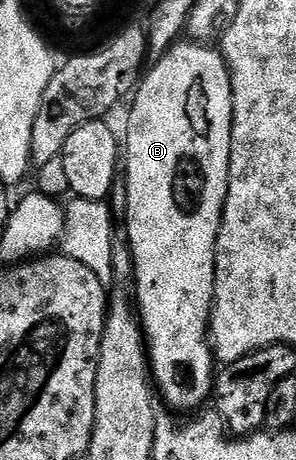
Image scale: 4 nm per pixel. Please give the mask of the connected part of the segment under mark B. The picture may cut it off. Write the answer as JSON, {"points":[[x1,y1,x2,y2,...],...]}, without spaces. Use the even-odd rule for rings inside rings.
{"points":[[177,41,173,43,165,55,159,56,155,61,156,64,141,78,138,86,135,88,134,96,136,100,132,103,132,112,128,115,128,143,126,139,126,171,128,167,128,180,126,186,128,188,128,209,126,218,129,219,128,223,128,243,132,246,132,263,136,266,136,295,134,291,134,299,138,304,138,318,144,328,144,338,148,348,148,357,150,360,150,375,154,380,155,386,164,394,164,399,172,407,177,407,180,411,192,411,203,408,204,403,208,399,208,394,213,394,214,391,214,376,217,374,218,367,214,362,212,353,212,345,210,342,210,320,212,318,212,298,214,297,214,281,216,280,216,242,218,241,218,233,220,232,220,222,222,221,222,213,224,212,224,202,226,201,226,193,228,192,228,174,230,173,230,145,232,144,232,77,228,72,228,62,225,61,223,54,219,50,216,51,212,45,205,45,200,41]]}

